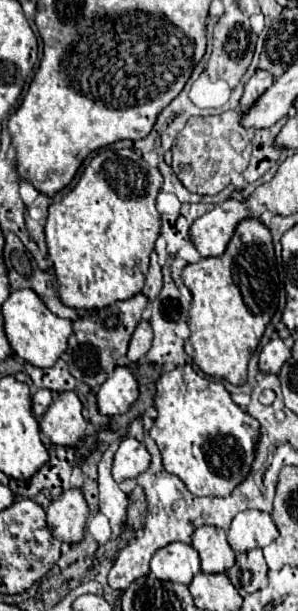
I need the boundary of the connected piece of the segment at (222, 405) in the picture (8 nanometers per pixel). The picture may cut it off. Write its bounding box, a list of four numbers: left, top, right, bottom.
[149,365,261,497]

